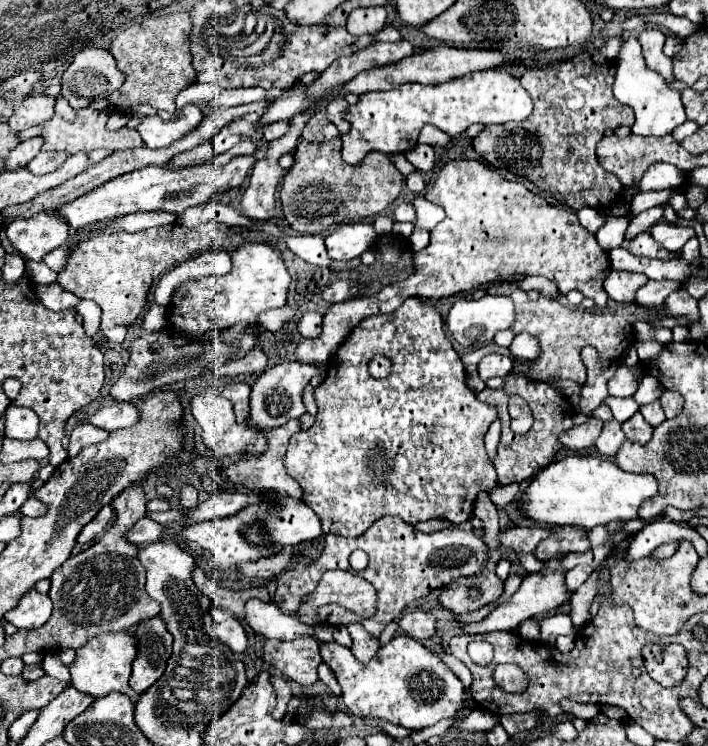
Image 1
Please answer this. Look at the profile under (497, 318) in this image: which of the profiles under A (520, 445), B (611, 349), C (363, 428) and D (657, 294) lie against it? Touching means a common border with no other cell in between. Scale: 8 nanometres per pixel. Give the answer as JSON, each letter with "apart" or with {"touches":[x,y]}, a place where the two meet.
{"A":"apart","B":{"touches":[512,301]},"C":{"touches":[450,336]},"D":"apart"}

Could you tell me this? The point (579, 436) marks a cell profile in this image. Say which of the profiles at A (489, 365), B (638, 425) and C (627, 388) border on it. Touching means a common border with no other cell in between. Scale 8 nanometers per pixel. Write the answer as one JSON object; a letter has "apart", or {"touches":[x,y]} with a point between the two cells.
{"A":"apart","B":"apart","C":"apart"}

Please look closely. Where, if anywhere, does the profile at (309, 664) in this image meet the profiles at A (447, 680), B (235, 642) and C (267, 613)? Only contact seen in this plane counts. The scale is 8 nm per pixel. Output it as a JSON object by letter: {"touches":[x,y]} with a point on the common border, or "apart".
{"A":{"touches":[320,652]},"B":"apart","C":{"touches":[287,641]}}

